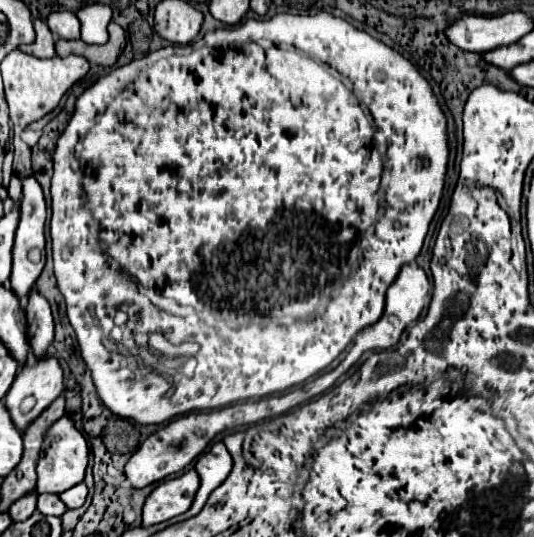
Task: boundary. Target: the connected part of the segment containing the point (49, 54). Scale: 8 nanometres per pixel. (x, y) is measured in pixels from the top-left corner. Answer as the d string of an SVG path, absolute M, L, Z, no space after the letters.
M33 20L33 26L35 26L37 38L35 38L33 44L21 46L21 50L31 54L31 56L37 56L37 58L53 58L55 56L55 46L53 46L55 42L53 42L51 30L41 20Z

